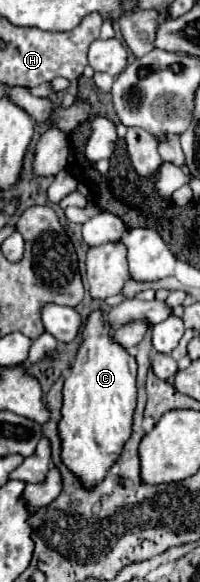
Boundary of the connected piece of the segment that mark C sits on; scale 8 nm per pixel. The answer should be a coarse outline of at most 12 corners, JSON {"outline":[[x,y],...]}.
{"outline":[[91,313],[63,385],[61,461],[85,489],[131,435],[137,361]]}

